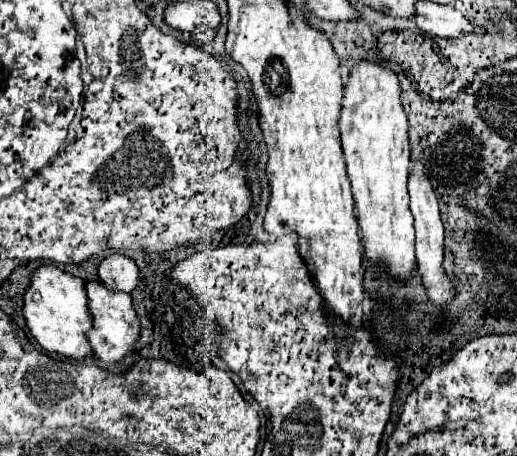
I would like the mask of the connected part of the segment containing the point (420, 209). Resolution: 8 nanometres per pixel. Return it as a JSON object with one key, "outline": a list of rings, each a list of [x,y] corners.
{"outline":[[[413,162],[413,168],[409,172],[409,196],[411,196],[411,212],[415,216],[415,248],[417,248],[417,264],[419,264],[419,272],[423,274],[423,282],[427,286],[427,296],[443,306],[445,302],[449,302],[455,296],[453,290],[453,282],[447,278],[447,274],[443,272],[443,222],[441,222],[441,214],[439,214],[439,206],[437,206],[437,196],[431,188],[429,178],[425,178],[425,172],[421,170],[419,162]]]}

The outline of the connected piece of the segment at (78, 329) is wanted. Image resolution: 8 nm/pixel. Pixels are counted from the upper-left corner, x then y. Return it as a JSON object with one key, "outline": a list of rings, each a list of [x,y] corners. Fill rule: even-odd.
{"outline":[[[53,264],[37,268],[31,278],[31,286],[25,294],[23,314],[33,338],[47,352],[55,352],[77,360],[93,354],[93,346],[89,342],[89,330],[93,328],[93,320],[89,314],[85,282],[81,282],[81,278],[63,272]]]}

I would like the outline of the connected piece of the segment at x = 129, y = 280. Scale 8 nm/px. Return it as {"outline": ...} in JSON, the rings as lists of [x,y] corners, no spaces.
{"outline":[[[111,254],[105,258],[99,266],[99,278],[101,284],[113,292],[131,294],[141,284],[137,264],[123,254]]]}

